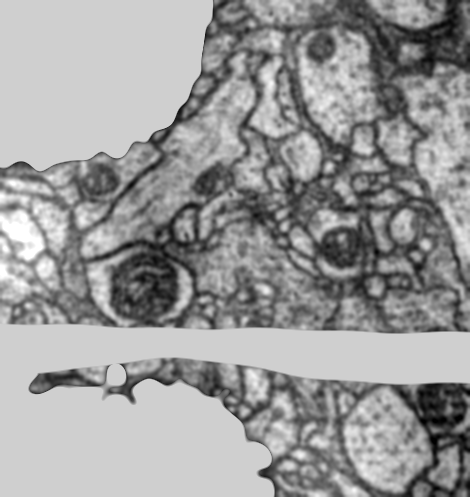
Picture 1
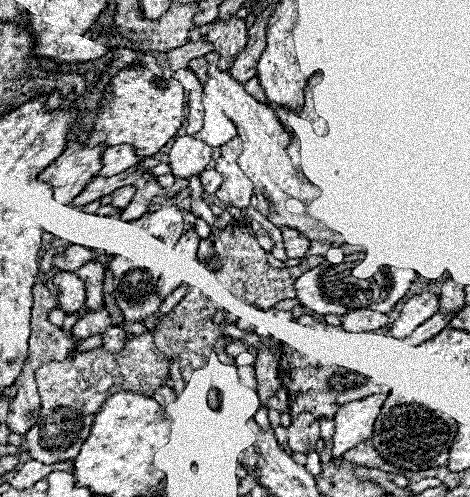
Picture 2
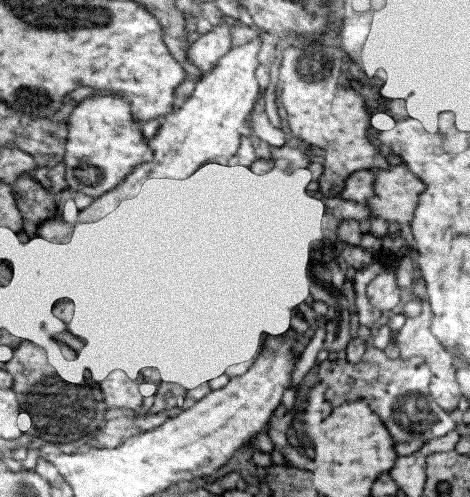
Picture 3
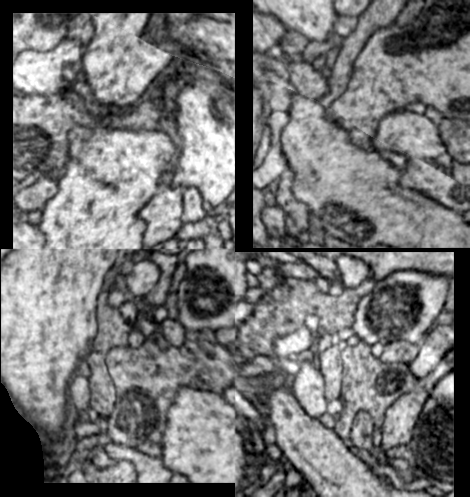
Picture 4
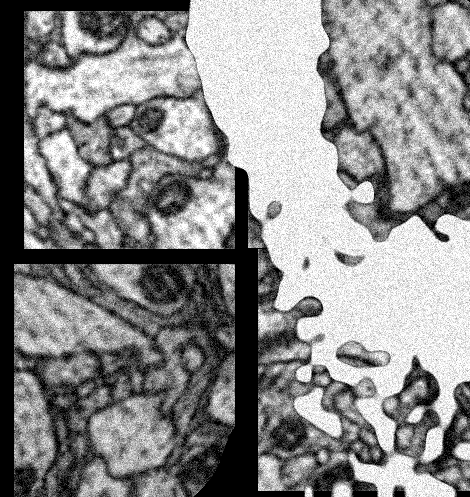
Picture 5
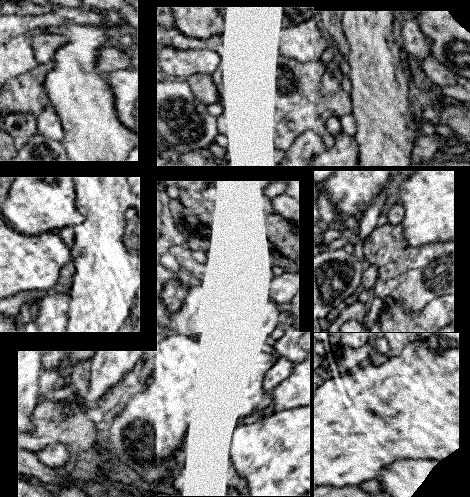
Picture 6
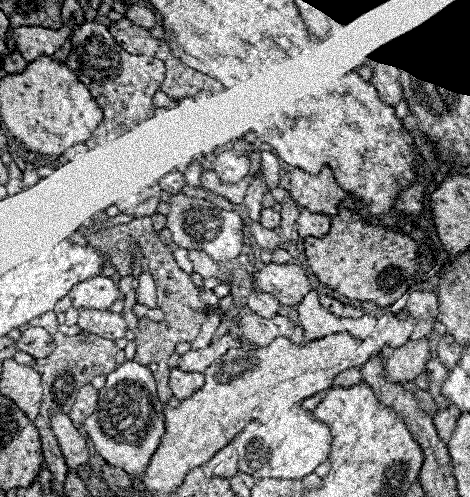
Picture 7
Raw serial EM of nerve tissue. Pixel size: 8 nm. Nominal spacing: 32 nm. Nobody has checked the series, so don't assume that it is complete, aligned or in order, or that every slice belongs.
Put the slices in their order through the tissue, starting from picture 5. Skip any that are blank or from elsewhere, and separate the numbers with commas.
5, 6, 3, 4, 7, 1, 2

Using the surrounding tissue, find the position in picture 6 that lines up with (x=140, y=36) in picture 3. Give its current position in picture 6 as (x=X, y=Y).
(x=2, y=280)

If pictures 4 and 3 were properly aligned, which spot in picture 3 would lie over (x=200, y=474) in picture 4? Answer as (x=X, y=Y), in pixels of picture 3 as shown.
(x=364, y=481)

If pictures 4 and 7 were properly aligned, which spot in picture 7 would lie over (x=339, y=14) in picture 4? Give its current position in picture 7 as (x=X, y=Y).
(x=458, y=420)

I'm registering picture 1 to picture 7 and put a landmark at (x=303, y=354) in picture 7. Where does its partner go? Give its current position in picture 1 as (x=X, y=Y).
(x=235, y=126)

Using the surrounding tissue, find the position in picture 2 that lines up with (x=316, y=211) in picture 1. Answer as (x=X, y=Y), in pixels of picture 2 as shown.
(x=177, y=209)

